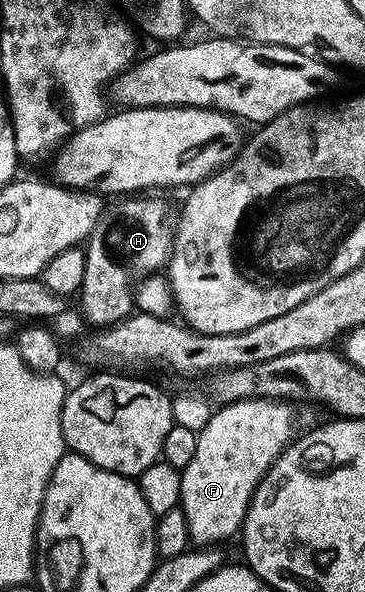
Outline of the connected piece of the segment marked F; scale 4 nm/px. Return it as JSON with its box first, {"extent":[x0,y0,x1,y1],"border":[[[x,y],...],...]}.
{"extent":[179,398,296,548],"border":[[[247,398],[239,402],[220,405],[212,413],[203,430],[197,434],[197,452],[193,452],[193,460],[181,471],[181,496],[179,506],[185,520],[189,524],[191,542],[199,548],[211,548],[223,544],[226,538],[231,538],[243,529],[243,521],[251,498],[255,495],[260,480],[267,475],[267,470],[279,458],[280,452],[291,445],[296,437],[295,414],[286,401],[270,398]]]}

